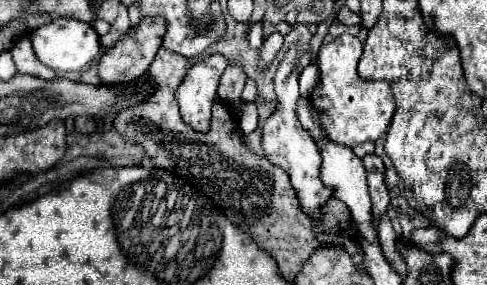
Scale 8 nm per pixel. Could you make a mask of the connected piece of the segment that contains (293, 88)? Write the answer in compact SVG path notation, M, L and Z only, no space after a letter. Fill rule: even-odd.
M299 45L291 47L289 53L283 57L277 75L275 75L275 93L277 93L277 111L265 121L263 125L263 135L261 135L261 147L263 147L263 155L277 167L281 167L283 171L287 171L293 191L297 193L299 199L299 207L305 215L309 215L311 219L321 219L323 215L323 205L333 197L333 189L329 189L321 177L319 177L319 169L321 169L321 155L319 149L313 141L313 137L309 135L307 129L301 127L297 115L295 115L295 107L299 101Z

